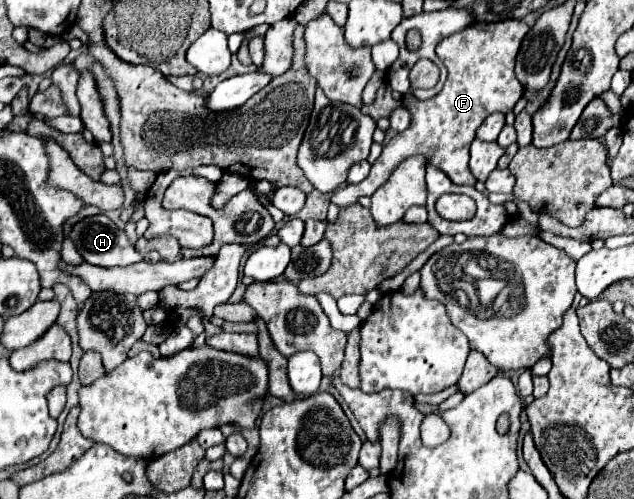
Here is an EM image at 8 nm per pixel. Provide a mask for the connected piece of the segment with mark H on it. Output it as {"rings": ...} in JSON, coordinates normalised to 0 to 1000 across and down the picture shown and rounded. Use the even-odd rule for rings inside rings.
{"rings":[[[166,431],[137,435],[121,447],[109,479],[121,491],[128,515],[153,535],[203,535],[226,523],[226,511],[207,491],[197,463]]]}

